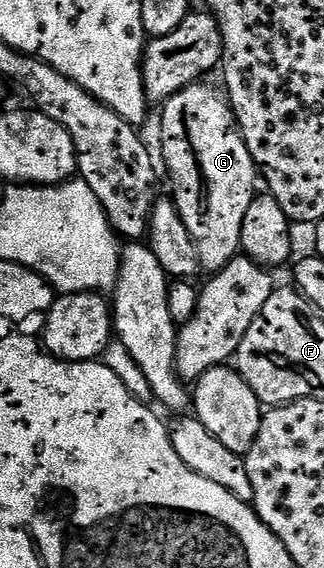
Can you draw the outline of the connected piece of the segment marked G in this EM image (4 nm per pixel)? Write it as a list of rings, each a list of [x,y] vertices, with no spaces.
[[[195,84],[184,88],[176,96],[172,96],[161,107],[162,110],[162,158],[166,161],[166,166],[170,169],[170,182],[174,185],[172,197],[176,208],[180,212],[180,216],[184,220],[184,224],[188,228],[188,232],[192,236],[192,240],[198,249],[200,266],[203,271],[217,272],[223,270],[232,259],[239,257],[242,249],[242,229],[244,228],[244,215],[248,212],[248,204],[252,204],[256,193],[254,187],[254,174],[256,178],[256,167],[252,156],[248,152],[248,148],[242,139],[242,132],[238,129],[235,120],[234,112],[230,109],[230,103],[221,89],[213,90],[210,86],[202,86],[206,84]]]

